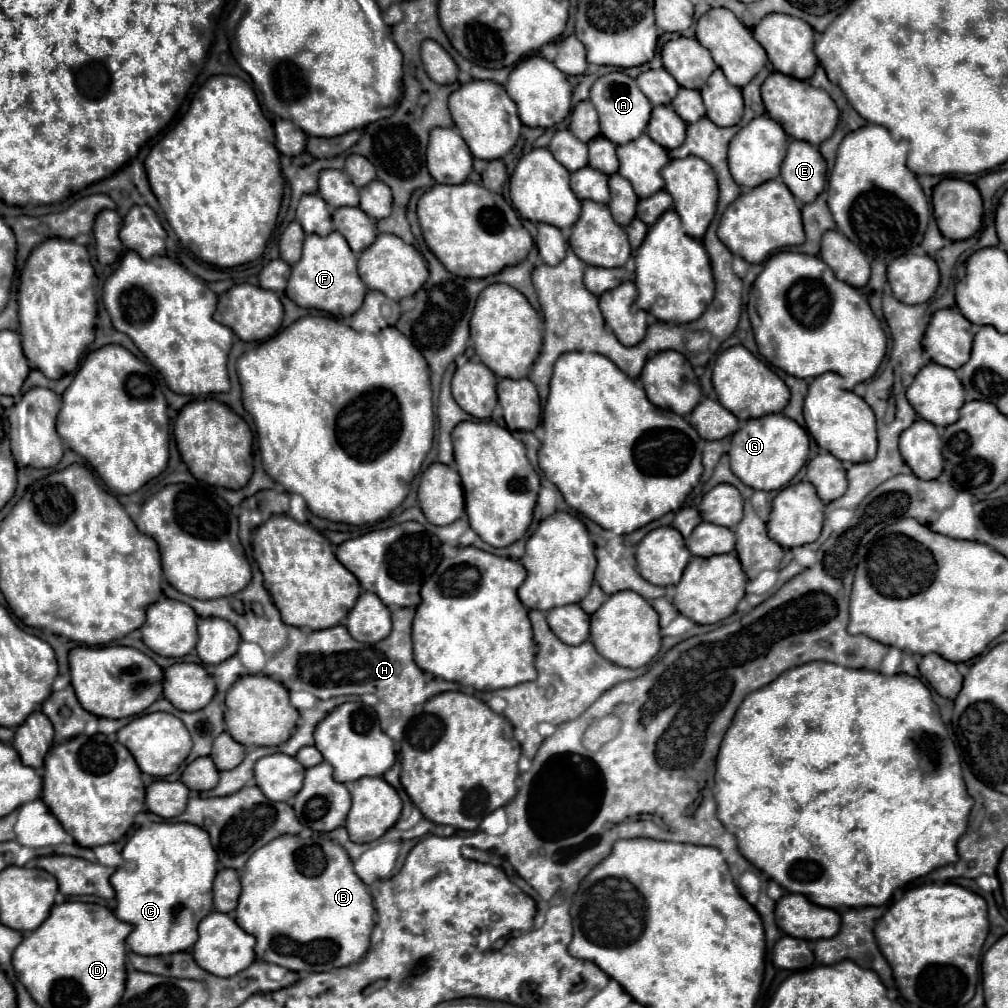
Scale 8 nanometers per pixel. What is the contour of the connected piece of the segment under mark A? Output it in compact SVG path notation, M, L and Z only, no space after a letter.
M608 73L600 77L590 89L590 101L598 109L600 115L600 131L606 139L614 141L616 145L624 145L634 137L640 137L648 125L652 105L646 101L646 95L638 89L636 81L624 73Z

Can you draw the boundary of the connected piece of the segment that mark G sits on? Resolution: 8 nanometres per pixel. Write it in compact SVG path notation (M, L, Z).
M782 413L750 419L732 437L732 449L728 453L732 473L752 489L760 489L760 491L784 489L806 463L808 443L810 443L808 433L796 421L784 417Z

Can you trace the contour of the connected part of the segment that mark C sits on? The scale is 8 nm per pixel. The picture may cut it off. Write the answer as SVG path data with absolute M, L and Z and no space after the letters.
M160 821L136 829L124 845L122 857L126 861L134 861L136 871L126 873L124 869L118 869L110 877L110 883L118 901L114 911L116 917L134 925L134 931L126 939L128 949L138 955L166 955L192 947L198 941L198 921L212 911L212 881L218 871L218 855L210 845L210 835L204 829L198 829L198 825Z

